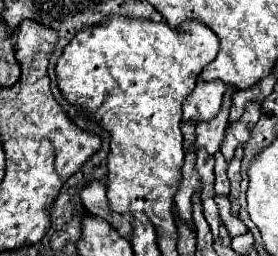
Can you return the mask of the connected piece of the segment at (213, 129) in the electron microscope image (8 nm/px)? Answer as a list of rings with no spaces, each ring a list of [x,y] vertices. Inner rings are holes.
[[[230,89],[224,93],[222,109],[214,119],[196,123],[196,147],[206,147],[210,155],[214,155],[220,149],[220,143],[224,139],[224,129],[228,125],[228,109],[230,109],[234,91],[236,89]]]

